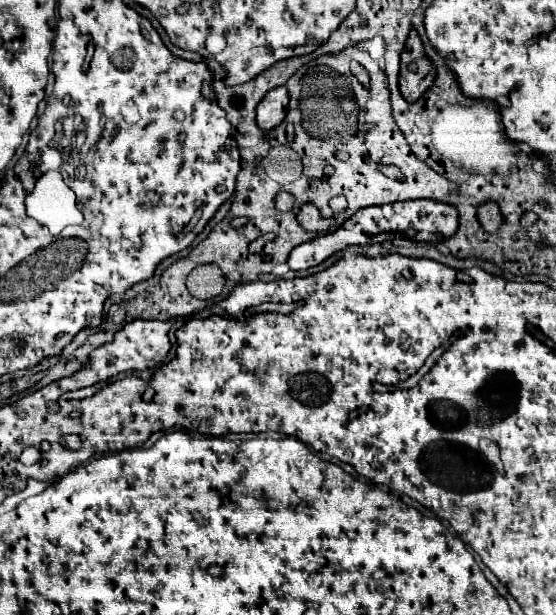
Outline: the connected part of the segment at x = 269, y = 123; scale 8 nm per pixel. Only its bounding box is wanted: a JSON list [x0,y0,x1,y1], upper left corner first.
[256,86,288,132]

